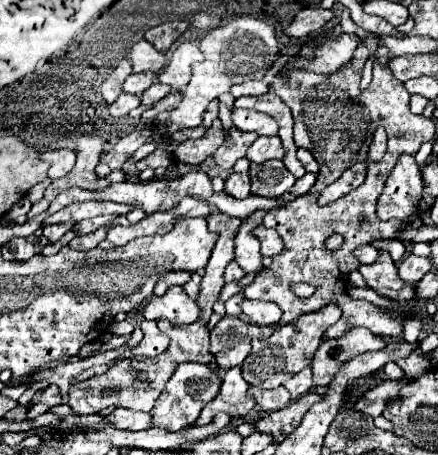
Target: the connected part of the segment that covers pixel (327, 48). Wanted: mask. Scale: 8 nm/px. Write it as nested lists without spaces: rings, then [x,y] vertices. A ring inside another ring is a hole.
[[[341,32],[339,40],[327,40],[323,46],[319,46],[313,60],[291,58],[289,64],[293,64],[293,68],[297,68],[297,64],[299,64],[299,68],[307,68],[317,74],[335,72],[353,58],[353,52],[357,48],[357,40],[359,40],[357,36]]]

